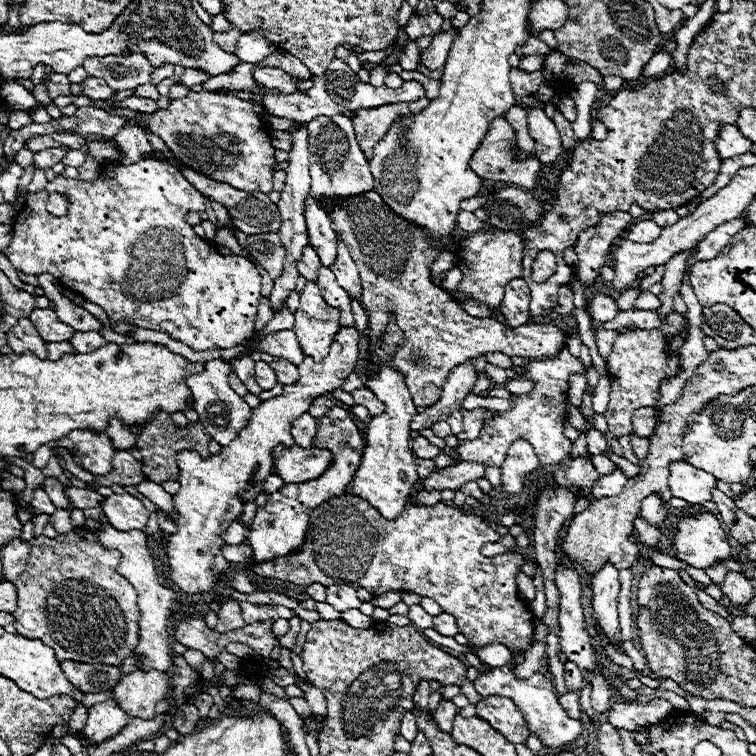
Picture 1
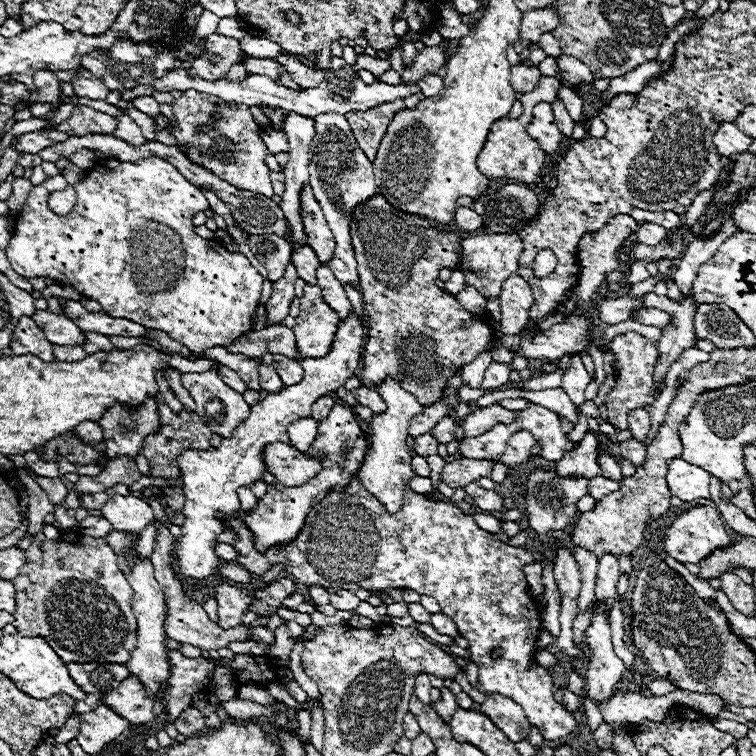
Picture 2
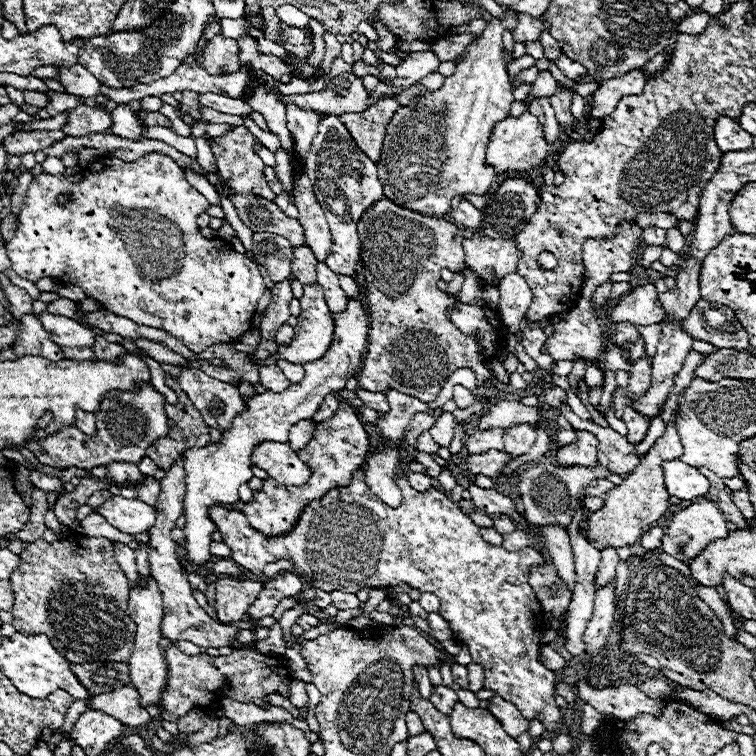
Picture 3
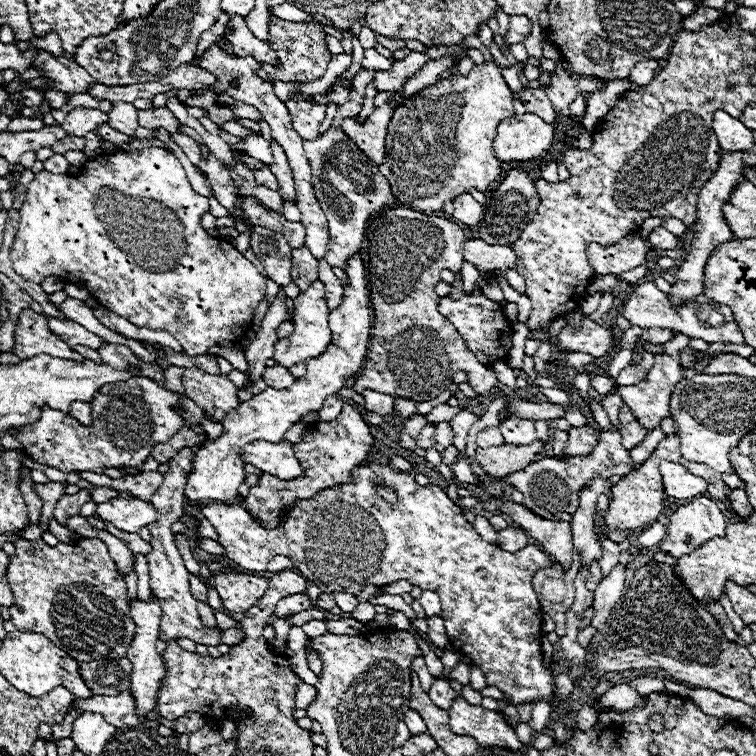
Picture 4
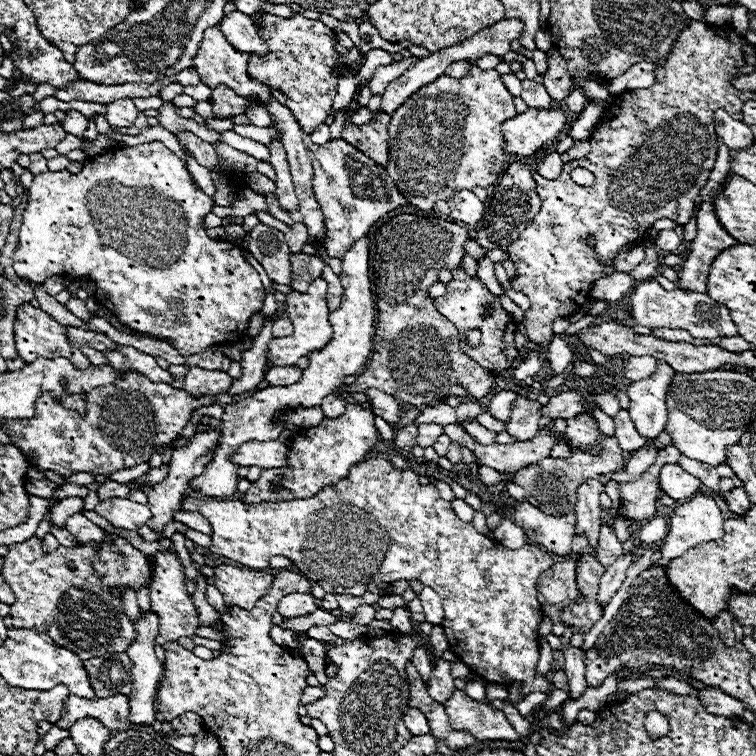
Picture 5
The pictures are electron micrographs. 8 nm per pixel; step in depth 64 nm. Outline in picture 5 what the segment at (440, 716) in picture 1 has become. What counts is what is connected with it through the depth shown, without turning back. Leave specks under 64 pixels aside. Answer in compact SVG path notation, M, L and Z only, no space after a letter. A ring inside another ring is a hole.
M438 660L436 668L432 670L428 692L434 698L434 702L438 702L438 704L446 704L446 700L454 692L454 678L450 676L450 668L452 668L450 662Z

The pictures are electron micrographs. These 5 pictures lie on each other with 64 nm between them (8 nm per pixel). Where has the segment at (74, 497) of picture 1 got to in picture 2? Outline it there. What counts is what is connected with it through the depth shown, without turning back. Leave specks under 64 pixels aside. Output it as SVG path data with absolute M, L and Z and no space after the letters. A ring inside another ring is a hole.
M98 492L98 494L78 494L80 496L80 506L82 508L88 508L88 510L92 510L92 508L102 508L102 502L106 502L106 498L108 498L108 494L104 494L104 492Z

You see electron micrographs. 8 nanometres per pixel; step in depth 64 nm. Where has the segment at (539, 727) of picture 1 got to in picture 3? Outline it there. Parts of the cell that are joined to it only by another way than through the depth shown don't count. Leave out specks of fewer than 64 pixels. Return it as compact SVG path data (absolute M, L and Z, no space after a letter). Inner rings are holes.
M360 468L354 472L354 478L346 488L334 488L326 492L326 498L310 502L306 512L302 512L302 522L298 522L298 526L294 526L294 534L286 534L286 538L262 538L262 534L258 534L238 510L214 506L214 510L210 510L210 518L214 518L224 542L234 550L234 562L254 574L262 574L266 564L284 558L292 562L294 574L298 574L302 582L314 584L314 588L322 588L326 592L358 592L362 588L390 588L406 582L410 588L436 594L442 604L442 616L450 622L456 640L468 644L472 662L482 666L484 688L514 702L528 720L538 718L546 726L548 734L560 734L564 730L564 714L554 702L556 674L538 660L538 648L544 632L544 612L528 584L528 570L544 564L542 554L534 548L510 552L486 542L480 536L480 528L468 518L468 514L464 514L456 502L436 488L416 492L408 484L408 478L398 478L398 486L402 490L402 506L392 510L376 498L368 486L364 486L364 472Z

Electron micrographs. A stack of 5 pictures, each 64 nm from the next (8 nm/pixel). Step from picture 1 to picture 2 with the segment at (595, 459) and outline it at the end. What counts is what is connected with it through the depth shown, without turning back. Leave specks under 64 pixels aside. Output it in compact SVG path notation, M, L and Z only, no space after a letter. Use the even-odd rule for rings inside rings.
M600 454L598 456L598 466L602 470L602 476L608 476L608 478L622 478L620 474L620 466L614 462L612 456L608 454Z

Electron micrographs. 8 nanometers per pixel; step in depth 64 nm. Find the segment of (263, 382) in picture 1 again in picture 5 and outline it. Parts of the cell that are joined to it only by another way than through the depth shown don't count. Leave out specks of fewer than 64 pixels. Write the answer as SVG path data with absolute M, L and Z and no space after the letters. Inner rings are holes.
M272 366L264 378L270 386L288 386L298 382L302 378L302 372L294 366Z

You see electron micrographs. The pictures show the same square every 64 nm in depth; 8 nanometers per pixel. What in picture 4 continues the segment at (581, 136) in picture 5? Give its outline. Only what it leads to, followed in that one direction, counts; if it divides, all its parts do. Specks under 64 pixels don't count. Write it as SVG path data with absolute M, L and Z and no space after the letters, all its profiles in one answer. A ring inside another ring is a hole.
M612 80L612 82L604 82L606 88L602 92L592 92L588 94L588 108L586 108L586 114L580 122L580 132L592 132L596 128L596 124L604 118L604 114L608 114L608 110L614 108L614 104L618 102L618 98L624 94L624 92L630 92L630 90L638 90L640 86L632 80Z

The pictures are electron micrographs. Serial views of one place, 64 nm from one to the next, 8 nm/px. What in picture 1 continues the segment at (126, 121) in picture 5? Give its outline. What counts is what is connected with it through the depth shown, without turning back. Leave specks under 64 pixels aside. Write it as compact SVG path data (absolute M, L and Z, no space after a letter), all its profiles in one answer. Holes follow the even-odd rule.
M128 126L128 128L122 128L116 138L118 146L122 148L122 160L120 164L128 166L128 164L134 164L134 162L140 162L142 158L146 158L146 154L152 154L152 144L148 142L146 134L136 128L136 126Z

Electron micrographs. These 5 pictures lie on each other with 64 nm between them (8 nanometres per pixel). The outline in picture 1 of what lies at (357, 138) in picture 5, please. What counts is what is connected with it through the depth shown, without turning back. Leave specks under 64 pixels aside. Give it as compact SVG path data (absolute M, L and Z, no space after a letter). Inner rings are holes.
M388 104L352 112L351 120L356 130L356 138L368 160L372 158L374 146L382 140L398 114L410 114L410 110L400 110L400 104Z

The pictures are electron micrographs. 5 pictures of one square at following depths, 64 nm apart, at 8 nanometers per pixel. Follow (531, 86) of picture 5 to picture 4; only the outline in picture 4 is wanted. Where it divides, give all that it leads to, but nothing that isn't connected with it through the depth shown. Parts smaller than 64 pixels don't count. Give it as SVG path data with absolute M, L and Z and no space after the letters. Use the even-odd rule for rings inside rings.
M540 88L524 90L522 92L522 102L524 102L528 112L534 112L534 114L542 116L546 122L554 122L556 120L556 112L552 110L552 104L550 104L550 100L548 100L544 90L540 90Z

